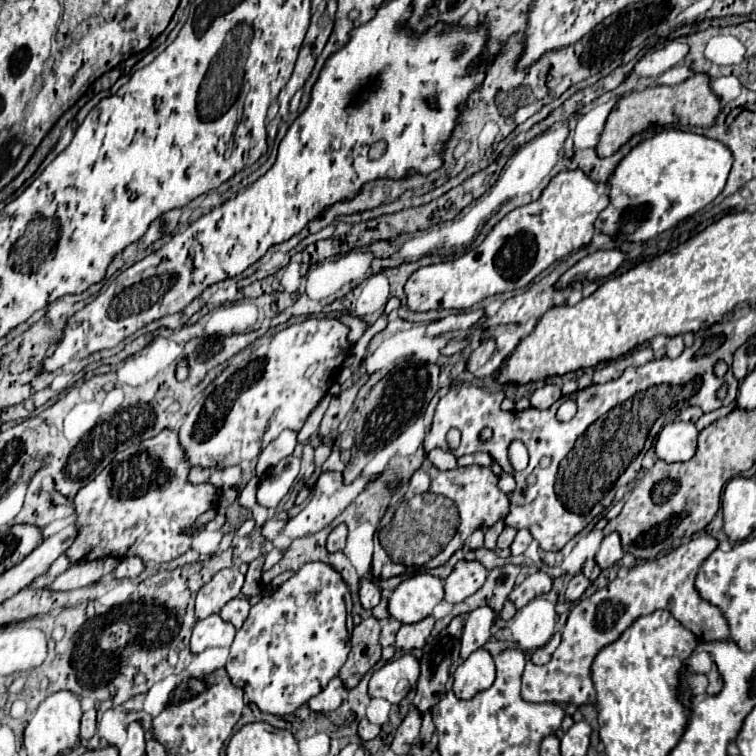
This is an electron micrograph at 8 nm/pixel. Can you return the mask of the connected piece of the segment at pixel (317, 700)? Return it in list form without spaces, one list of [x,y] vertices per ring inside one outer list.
[[[334,677],[322,693],[318,693],[308,701],[308,707],[312,711],[334,711],[344,701],[344,695],[346,695],[346,687],[342,685],[342,679]]]

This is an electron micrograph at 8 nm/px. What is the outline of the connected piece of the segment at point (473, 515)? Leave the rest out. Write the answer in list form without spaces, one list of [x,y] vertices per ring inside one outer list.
[[[424,461],[422,467],[412,475],[412,479],[408,481],[408,489],[404,493],[404,499],[410,499],[412,495],[416,493],[422,493],[424,489],[432,491],[432,493],[438,493],[438,495],[444,495],[448,499],[452,499],[456,505],[458,505],[458,511],[460,511],[460,527],[458,527],[458,533],[454,535],[454,539],[448,543],[448,547],[436,557],[432,559],[430,563],[426,563],[424,567],[426,569],[434,569],[434,567],[440,567],[444,565],[458,549],[464,547],[466,539],[480,527],[492,527],[496,521],[500,519],[506,519],[508,515],[508,507],[510,507],[510,499],[506,493],[502,493],[498,489],[498,477],[488,469],[488,467],[478,467],[478,465],[470,465],[470,467],[456,467],[452,471],[438,471],[430,461]]]

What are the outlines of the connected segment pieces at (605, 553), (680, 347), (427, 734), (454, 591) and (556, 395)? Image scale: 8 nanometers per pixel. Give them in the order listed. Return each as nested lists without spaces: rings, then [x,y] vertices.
[[[616,533],[606,535],[602,545],[600,545],[600,551],[596,553],[596,563],[602,569],[608,569],[608,567],[616,565],[622,557],[624,557],[624,551],[622,551],[622,545],[620,545],[620,535],[616,535]]]
[[[682,335],[672,337],[672,339],[668,341],[668,345],[666,345],[666,355],[668,355],[670,359],[676,359],[682,351],[684,351],[684,341],[682,341]]]
[[[431,710],[426,711],[422,718],[422,727],[419,734],[420,740],[425,744],[429,743],[434,736],[435,730],[436,728],[432,720],[432,712]]]
[[[460,561],[444,581],[448,603],[460,603],[474,595],[486,581],[486,569],[478,561]]]
[[[546,383],[544,387],[540,387],[538,391],[532,393],[532,397],[530,397],[530,407],[548,409],[548,407],[550,407],[552,403],[556,403],[560,397],[562,397],[560,387],[558,387],[558,385],[552,385],[552,383]]]

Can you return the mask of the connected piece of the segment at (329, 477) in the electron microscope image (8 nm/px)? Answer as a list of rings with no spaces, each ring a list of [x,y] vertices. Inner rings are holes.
[[[326,471],[318,477],[316,485],[314,485],[314,491],[312,491],[312,497],[308,501],[308,505],[292,519],[286,521],[284,525],[284,533],[290,537],[290,539],[298,539],[298,537],[306,537],[306,535],[314,535],[318,531],[322,531],[324,527],[328,527],[354,499],[358,493],[362,493],[366,489],[366,485],[370,481],[376,481],[380,475],[370,475],[370,477],[358,477],[354,479],[350,485],[346,485],[342,481],[342,473],[340,471]]]

